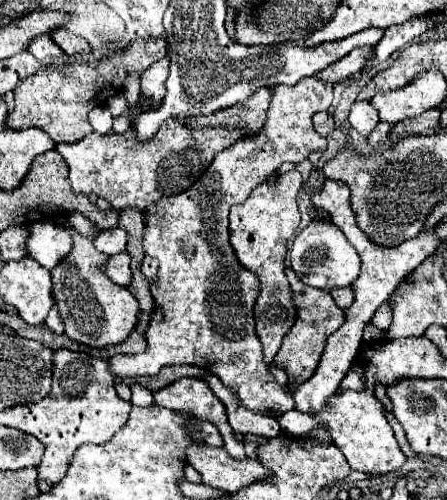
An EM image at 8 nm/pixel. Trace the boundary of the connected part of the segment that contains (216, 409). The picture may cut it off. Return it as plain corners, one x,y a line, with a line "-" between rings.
183,378
183,380
177,380
175,384
155,392
155,404
163,406
163,408
169,408
169,410
175,410
177,414
187,414
191,418
199,418
199,420
207,420
207,422
213,422
217,426
217,430
221,432
223,436
223,450
235,458
235,460
243,460
245,458
245,448
243,448
243,442
239,442
233,434
233,428
229,426
227,422
227,414
225,414
225,408
221,404
219,398
213,396
211,388
199,380
199,378

